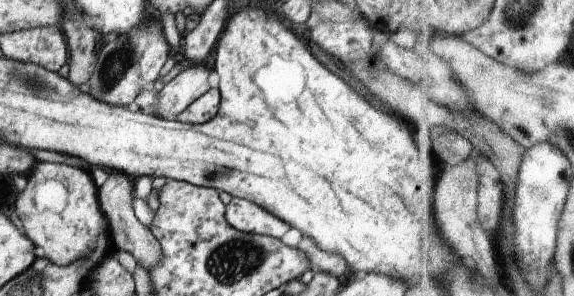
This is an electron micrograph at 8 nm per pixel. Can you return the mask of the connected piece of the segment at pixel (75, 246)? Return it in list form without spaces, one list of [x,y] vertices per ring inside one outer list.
[[[37,162],[26,179],[26,189],[17,197],[16,213],[22,220],[26,237],[34,247],[44,249],[44,257],[50,263],[70,265],[88,257],[100,245],[100,239],[110,238],[109,225],[104,222],[98,200],[98,188],[86,168]]]

